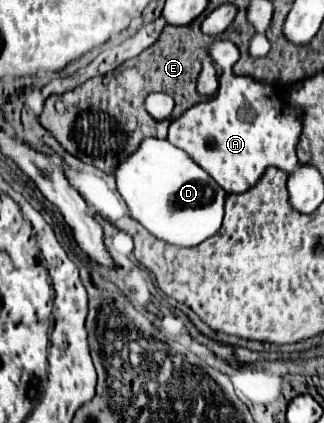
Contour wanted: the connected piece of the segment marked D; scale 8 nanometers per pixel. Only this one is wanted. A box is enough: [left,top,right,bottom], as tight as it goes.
[115,138,227,246]

